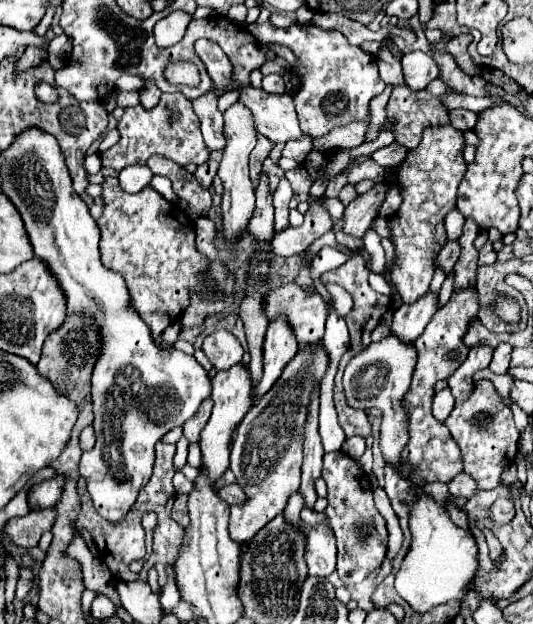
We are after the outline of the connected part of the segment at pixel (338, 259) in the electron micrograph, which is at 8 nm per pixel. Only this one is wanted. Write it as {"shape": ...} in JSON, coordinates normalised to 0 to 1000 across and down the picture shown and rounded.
{"shape":[[[606,394],[606,397],[598,401],[598,407],[595,407],[595,410],[587,413],[587,420],[583,420],[583,442],[587,442],[587,449],[591,449],[587,458],[595,458],[595,465],[598,465],[602,471],[610,471],[610,478],[617,478],[617,484],[621,484],[621,474],[614,471],[614,465],[610,465],[610,458],[602,455],[598,442],[602,442],[606,436],[614,436],[614,433],[625,433],[625,429],[640,426],[647,413],[655,413],[655,407],[640,407],[636,401],[629,401],[629,397],[621,397],[621,394]]]}

